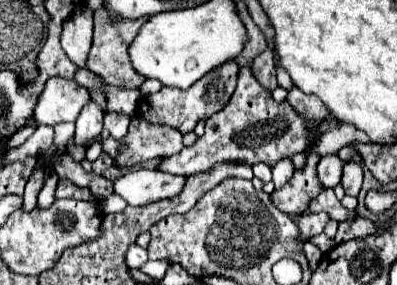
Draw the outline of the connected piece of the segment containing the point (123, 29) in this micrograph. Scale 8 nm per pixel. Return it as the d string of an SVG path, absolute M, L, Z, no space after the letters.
M146 17L140 21L116 21L116 25L100 25L100 21L94 21L94 41L92 41L92 49L88 55L88 69L100 75L108 85L116 85L124 89L138 89L144 83L144 77L134 73L128 61L128 45L132 43L132 37L136 37L144 21Z

